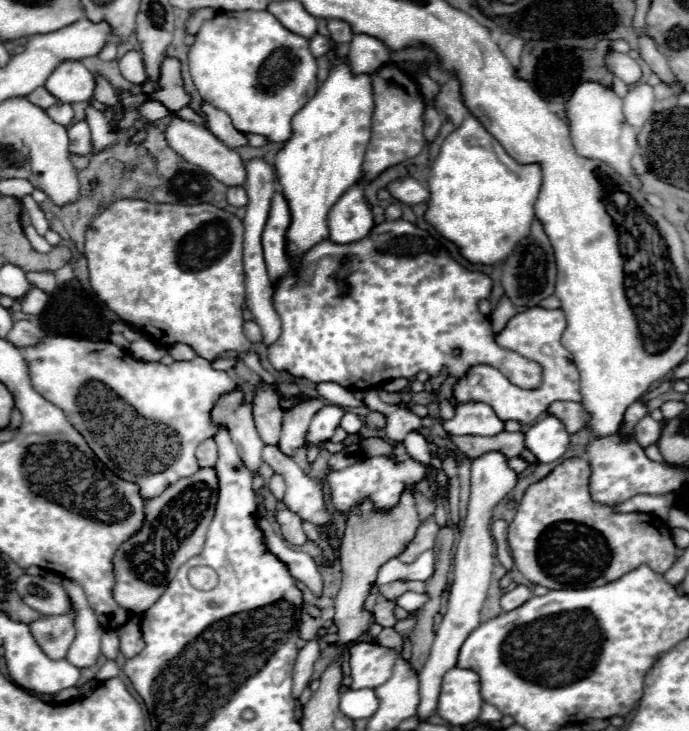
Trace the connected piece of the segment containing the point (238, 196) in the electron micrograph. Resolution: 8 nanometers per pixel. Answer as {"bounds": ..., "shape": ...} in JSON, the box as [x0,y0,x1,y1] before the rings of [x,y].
{"bounds":[228,186,248,208],"shape":[[[230,186],[228,188],[228,204],[240,208],[240,206],[246,206],[248,198],[246,198],[246,192],[244,192],[244,186]]]}

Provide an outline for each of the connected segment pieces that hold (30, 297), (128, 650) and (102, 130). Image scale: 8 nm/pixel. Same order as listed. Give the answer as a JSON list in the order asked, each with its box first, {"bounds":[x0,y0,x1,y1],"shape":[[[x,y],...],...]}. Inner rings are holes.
[{"bounds":[20,288,48,314],"shape":[[[30,288],[22,298],[20,298],[20,304],[22,304],[22,312],[26,314],[40,314],[44,310],[48,302],[48,294],[42,292],[40,288]]]},{"bounds":[120,616,144,660],"shape":[[[134,616],[120,634],[120,652],[124,654],[126,660],[130,660],[132,656],[140,654],[144,648],[144,638],[140,632],[140,616]]]},{"bounds":[86,106,118,156],"shape":[[[88,106],[86,112],[88,112],[86,122],[88,122],[90,134],[92,134],[92,136],[90,136],[90,138],[92,138],[92,152],[90,152],[90,156],[94,156],[94,154],[102,152],[106,146],[114,144],[114,140],[116,140],[118,136],[116,136],[114,126],[106,120],[106,116],[104,116],[102,112],[94,110],[92,106]]]}]

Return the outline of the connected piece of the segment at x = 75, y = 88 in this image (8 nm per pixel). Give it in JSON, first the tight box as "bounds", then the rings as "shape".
{"bounds":[46,62,96,102],"shape":[[[62,62],[46,80],[46,88],[60,102],[88,102],[94,96],[96,78],[82,62]]]}

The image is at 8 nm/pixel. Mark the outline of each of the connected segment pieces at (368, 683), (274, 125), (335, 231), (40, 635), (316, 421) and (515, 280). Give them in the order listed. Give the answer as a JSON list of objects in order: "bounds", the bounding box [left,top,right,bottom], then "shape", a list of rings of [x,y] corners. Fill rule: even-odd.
[{"bounds":[350,644,396,690],"shape":[[[356,644],[350,650],[352,690],[376,688],[388,680],[396,662],[396,652],[378,644]]]},{"bounds":[188,10,316,142],"shape":[[[244,10],[244,12],[216,12],[214,18],[206,20],[202,26],[200,26],[200,32],[196,34],[196,42],[190,46],[190,52],[188,52],[188,64],[190,64],[190,74],[192,74],[192,80],[194,80],[194,86],[198,88],[200,96],[204,102],[210,102],[214,108],[220,108],[224,110],[230,118],[232,118],[232,124],[240,130],[240,132],[246,132],[246,134],[262,134],[266,136],[268,140],[272,142],[286,142],[290,136],[292,136],[292,128],[290,128],[290,122],[292,122],[292,116],[314,96],[316,92],[316,58],[312,56],[310,48],[308,48],[308,40],[304,36],[296,36],[294,32],[288,32],[288,28],[284,28],[280,24],[280,20],[276,20],[276,16],[272,16],[270,12],[256,12],[256,10]]]},{"bounds":[328,183,374,244],"shape":[[[365,183],[354,184],[328,212],[328,238],[336,244],[362,240],[374,226],[372,210],[364,200]]]},{"bounds":[30,608,76,660],"shape":[[[70,608],[66,614],[60,616],[42,616],[40,620],[34,620],[30,626],[30,632],[34,640],[40,644],[42,652],[52,658],[60,660],[66,658],[66,652],[76,638],[76,628],[74,628],[74,608]]]},{"bounds":[308,404,346,444],"shape":[[[326,404],[324,408],[320,408],[316,412],[316,416],[312,418],[312,422],[310,422],[308,444],[322,444],[322,442],[330,440],[336,426],[340,424],[344,412],[346,412],[344,408],[334,406],[334,404]]]},{"bounds":[500,220,556,308],"shape":[[[540,220],[532,222],[530,234],[524,240],[520,240],[520,244],[516,244],[514,254],[508,256],[500,266],[502,266],[502,288],[514,306],[534,308],[534,306],[540,306],[540,302],[544,298],[554,294],[554,284],[556,284],[554,250],[550,246],[550,240],[548,240]]]}]

